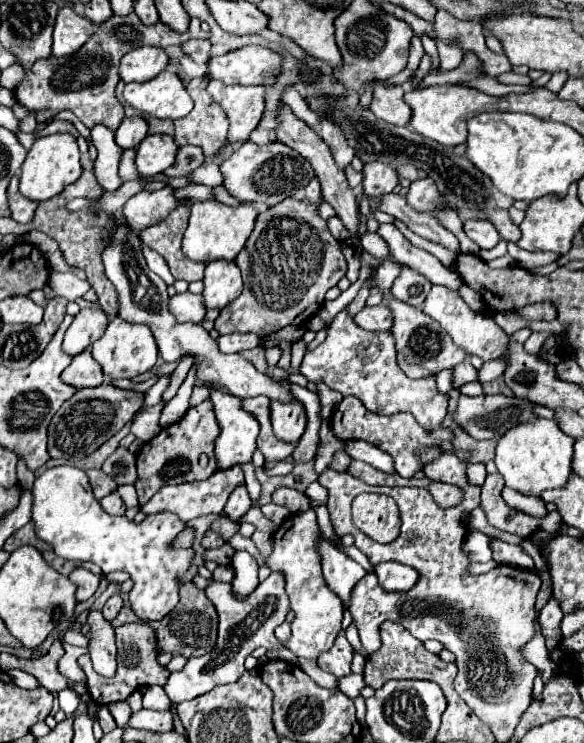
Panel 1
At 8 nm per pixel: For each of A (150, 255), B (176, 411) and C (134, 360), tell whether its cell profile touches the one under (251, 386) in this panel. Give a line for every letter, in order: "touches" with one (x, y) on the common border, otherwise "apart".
A: touches (150, 268)
B: touches (196, 370)
C: touches (146, 327)

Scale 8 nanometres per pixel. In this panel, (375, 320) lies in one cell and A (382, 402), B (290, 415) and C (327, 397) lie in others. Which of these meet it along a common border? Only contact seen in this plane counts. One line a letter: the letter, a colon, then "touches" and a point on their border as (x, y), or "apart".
A: touches (368, 329)
B: apart
C: apart

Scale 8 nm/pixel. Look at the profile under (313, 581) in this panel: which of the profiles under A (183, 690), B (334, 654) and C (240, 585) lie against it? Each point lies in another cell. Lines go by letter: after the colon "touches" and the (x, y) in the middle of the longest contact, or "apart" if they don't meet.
A: touches (284, 587)
B: touches (330, 646)
C: touches (250, 555)

